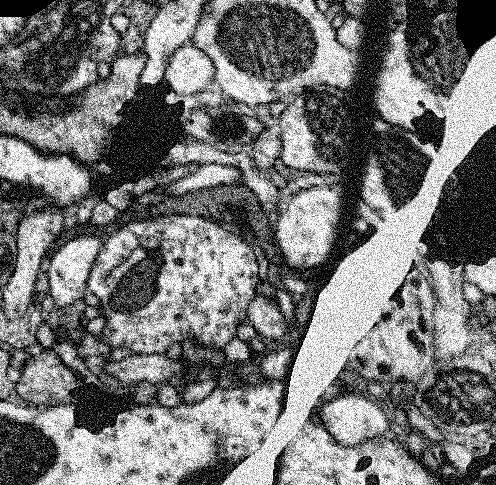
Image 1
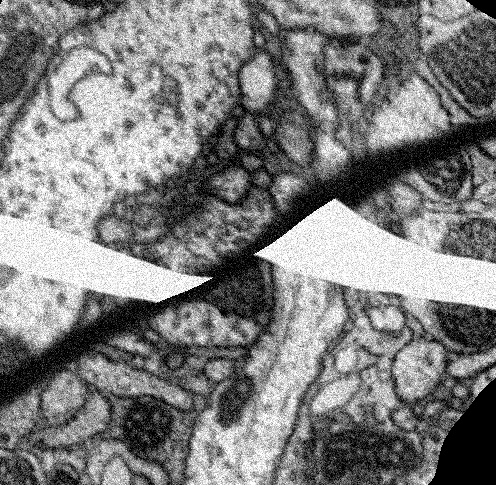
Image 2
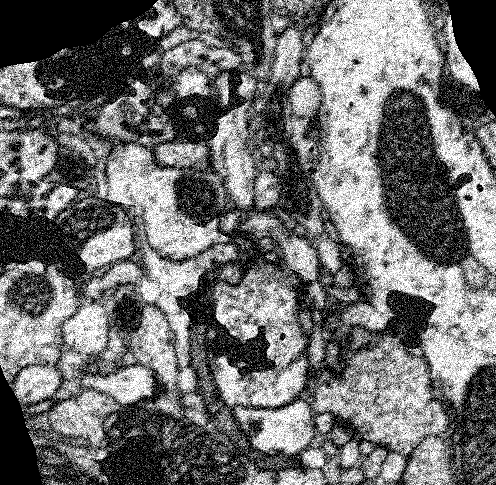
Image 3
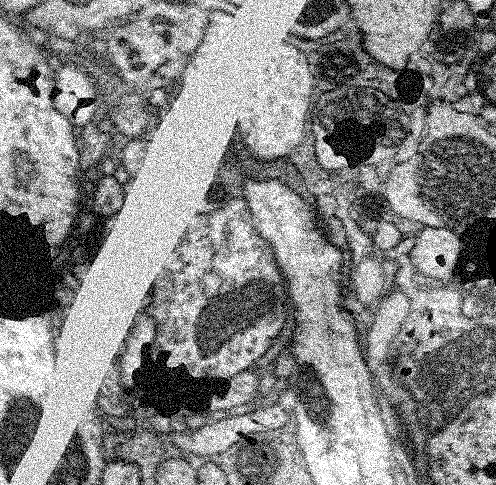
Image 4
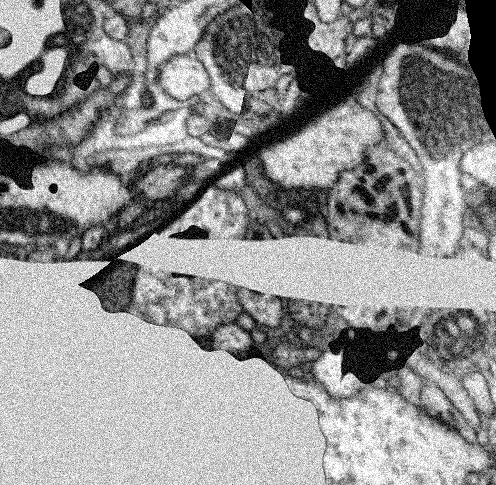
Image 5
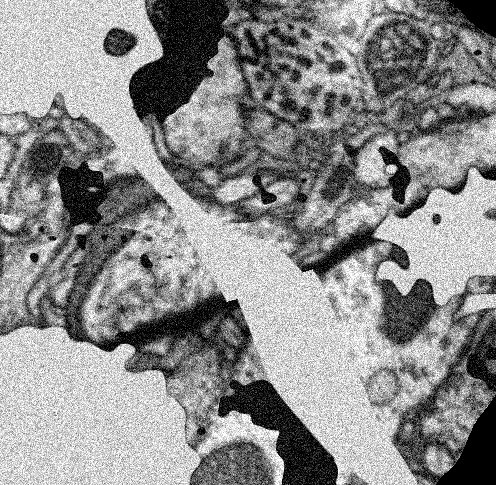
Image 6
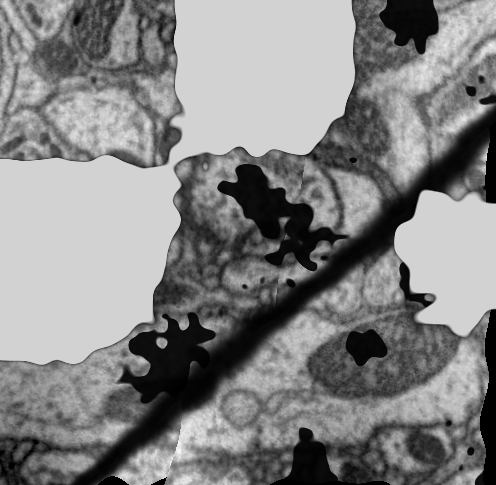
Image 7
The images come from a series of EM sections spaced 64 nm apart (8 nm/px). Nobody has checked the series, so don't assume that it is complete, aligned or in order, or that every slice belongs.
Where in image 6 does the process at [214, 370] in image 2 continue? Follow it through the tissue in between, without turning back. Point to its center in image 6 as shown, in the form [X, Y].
[54, 316]

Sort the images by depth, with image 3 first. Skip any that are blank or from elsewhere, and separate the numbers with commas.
3, 7, 6, 1, 5, 4, 2

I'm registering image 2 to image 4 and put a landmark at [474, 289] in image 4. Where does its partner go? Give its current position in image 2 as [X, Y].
[425, 406]

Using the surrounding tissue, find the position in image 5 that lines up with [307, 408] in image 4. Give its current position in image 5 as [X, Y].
[45, 235]

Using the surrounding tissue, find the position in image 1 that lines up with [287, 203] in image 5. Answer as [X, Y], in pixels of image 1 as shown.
[301, 275]

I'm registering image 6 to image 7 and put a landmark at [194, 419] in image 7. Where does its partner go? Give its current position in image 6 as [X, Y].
[419, 352]

